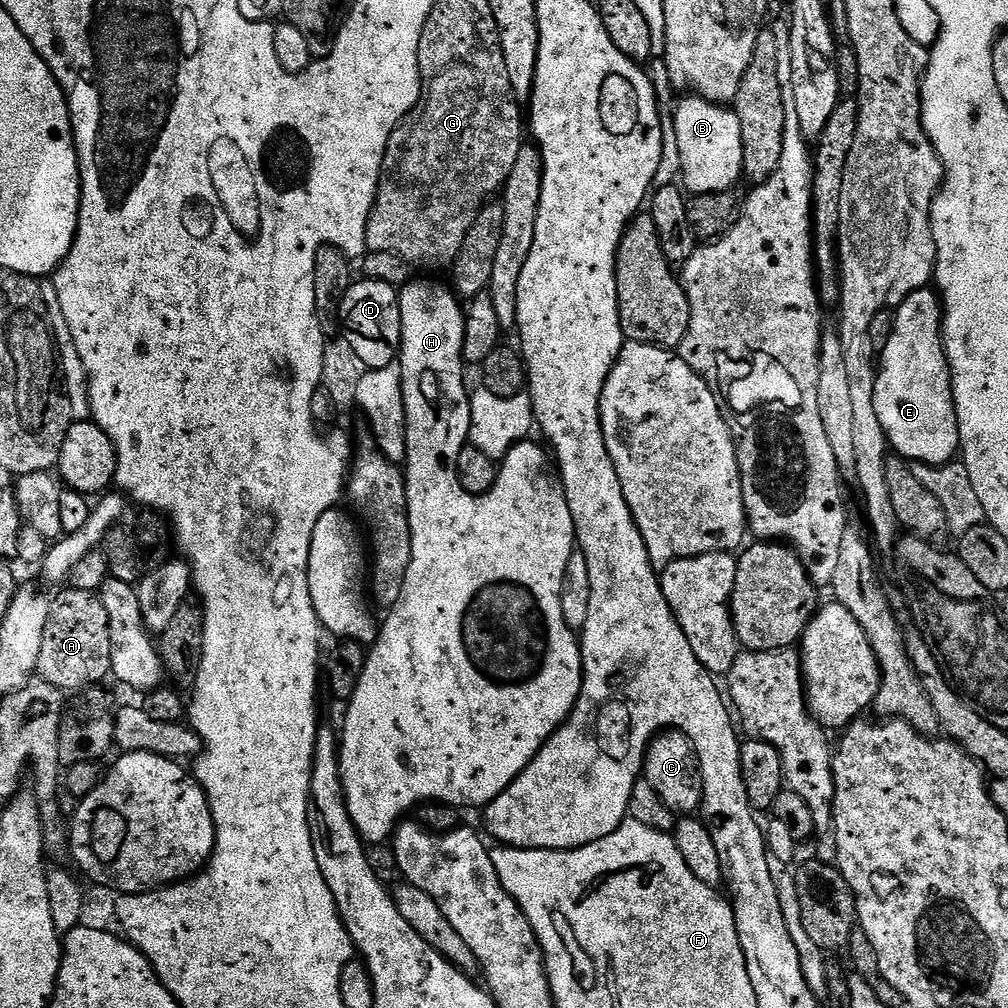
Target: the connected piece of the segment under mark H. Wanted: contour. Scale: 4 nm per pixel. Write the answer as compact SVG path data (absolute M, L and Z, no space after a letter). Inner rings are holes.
M413 278L409 280L403 288L399 289L400 313L402 314L402 342L400 343L398 363L400 365L400 385L402 386L402 394L404 395L402 435L404 438L404 448L406 449L406 453L408 452L408 468L406 464L406 467L403 469L403 474L404 485L406 486L406 498L408 499L408 517L410 518L412 561L410 562L410 570L406 570L406 582L402 586L402 598L398 598L396 605L387 609L385 616L388 617L382 620L374 643L367 649L368 657L366 658L366 666L362 670L362 682L358 682L358 690L354 690L351 700L347 701L346 708L348 708L348 713L344 716L344 736L342 732L342 739L338 744L340 750L340 781L344 787L344 800L348 804L348 813L354 822L356 833L359 834L360 839L368 846L380 844L384 839L385 843L385 841L395 833L401 821L405 819L404 812L410 811L411 808L416 810L423 805L427 805L429 802L435 802L437 804L447 804L459 810L465 810L465 808L477 808L477 810L480 810L487 806L491 800L498 798L498 794L502 794L502 790L506 790L506 786L510 786L510 782L514 782L514 778L518 778L522 774L522 770L526 770L526 766L539 754L542 745L568 720L568 715L572 713L574 706L578 702L580 691L582 690L582 682L584 681L584 659L580 653L580 641L577 633L566 622L566 618L562 616L562 586L564 585L564 575L566 574L566 562L570 562L570 554L577 547L576 527L574 526L574 518L570 514L570 506L564 493L564 485L560 483L560 477L550 463L549 453L547 451L544 453L538 445L532 444L533 441L531 439L521 440L520 443L515 444L514 447L504 455L504 459L496 473L496 484L489 492L481 492L479 494L467 492L460 481L458 458L470 440L472 430L472 402L470 399L470 388L464 385L466 363L463 350L464 335L466 334L466 308L465 305L460 305L460 303L462 303L461 297L457 295L449 285L448 288L444 284L439 284L436 280L419 280L419 278Z

